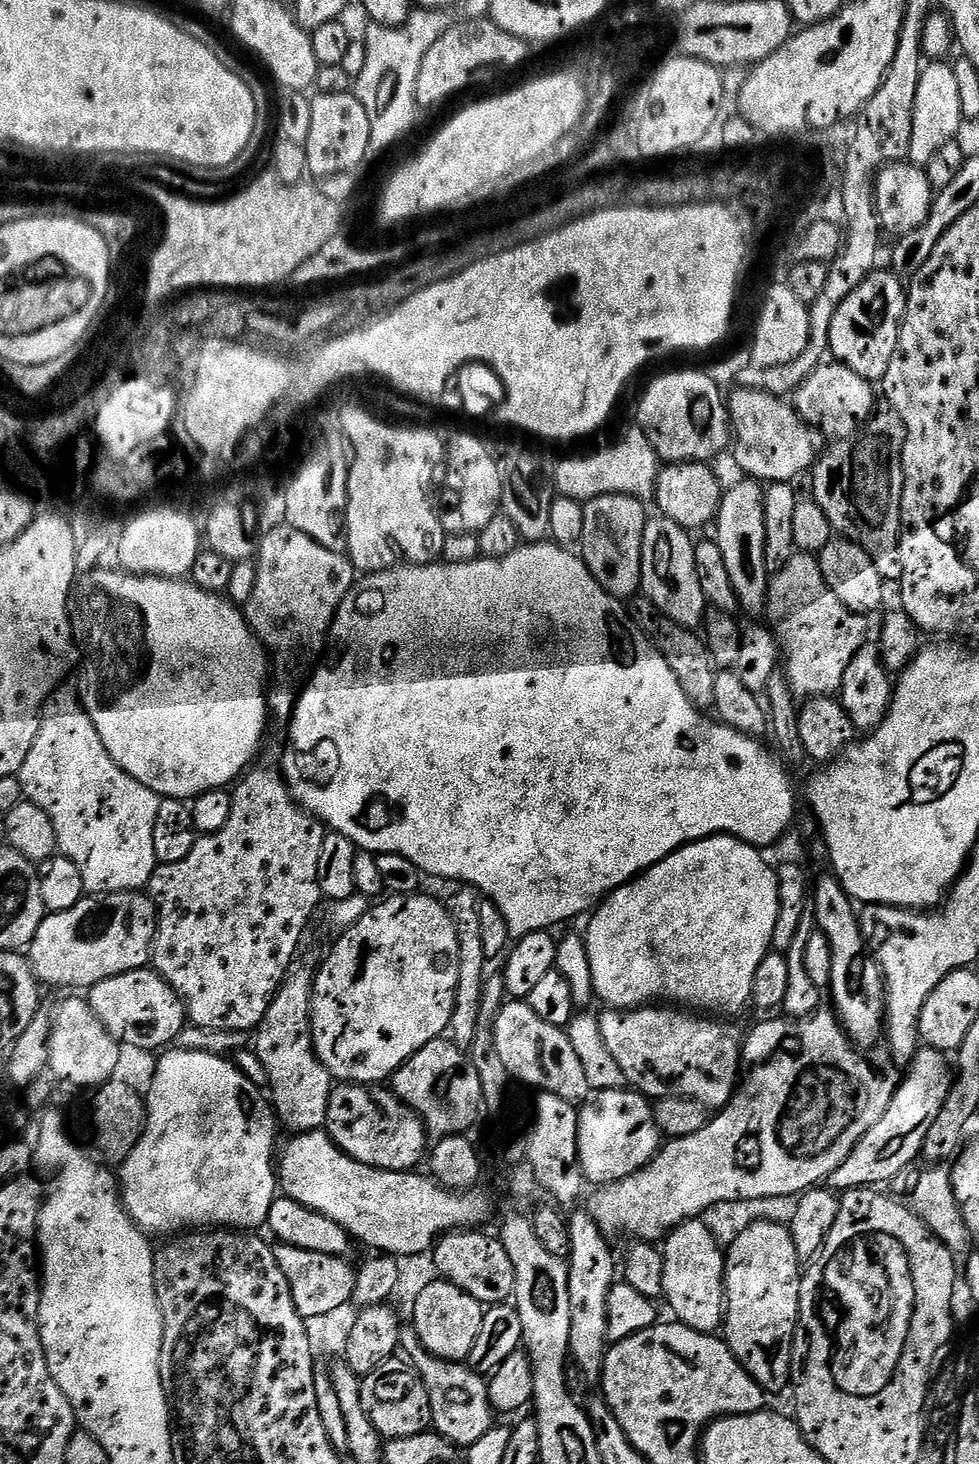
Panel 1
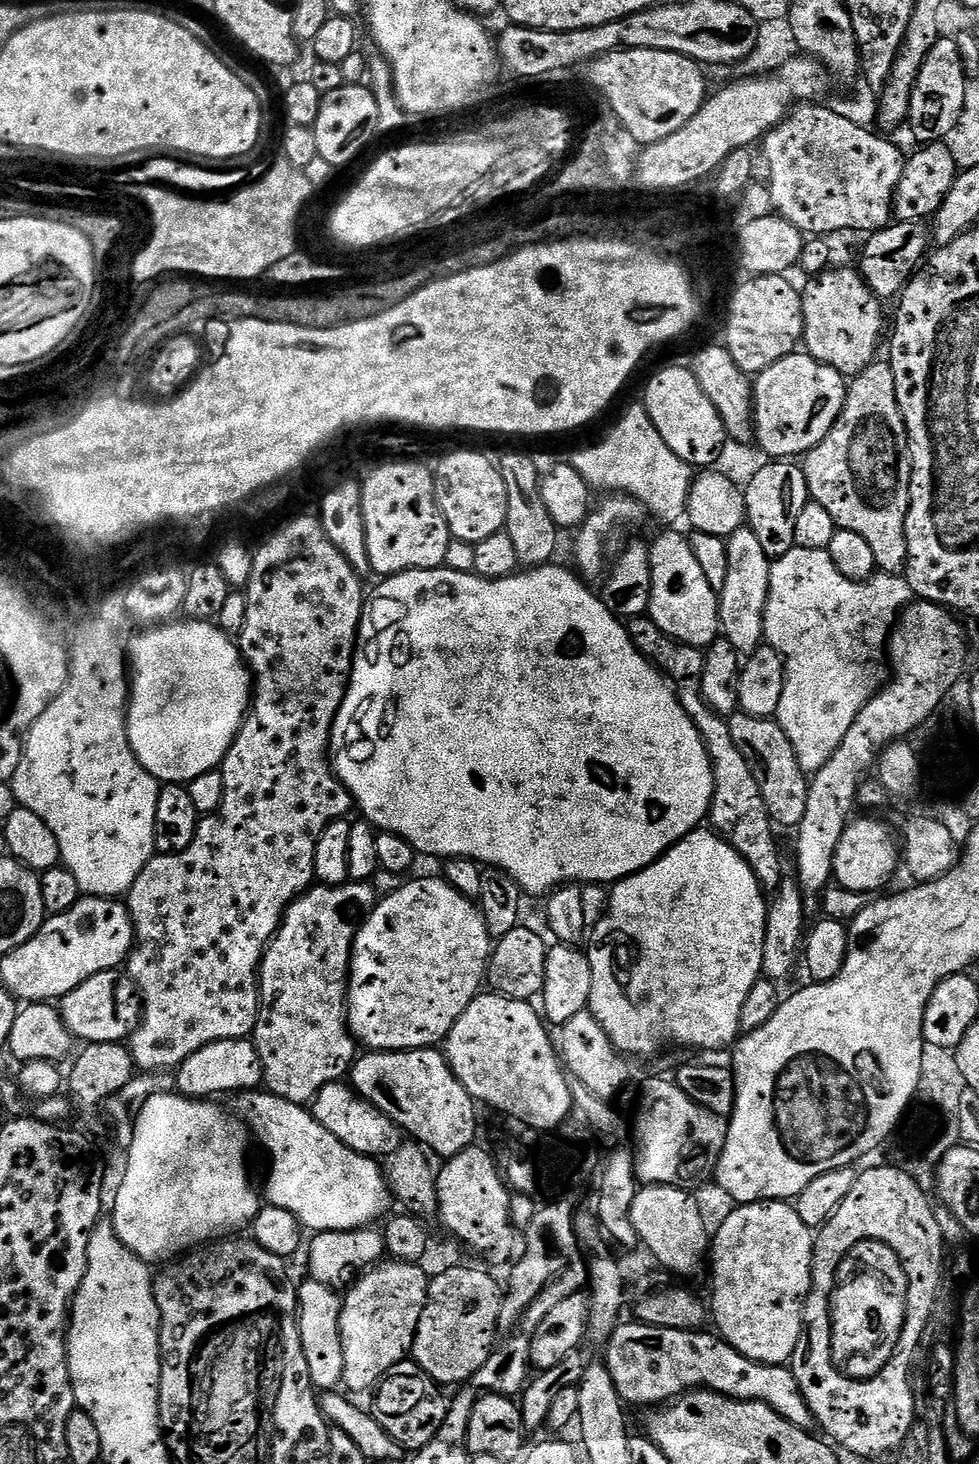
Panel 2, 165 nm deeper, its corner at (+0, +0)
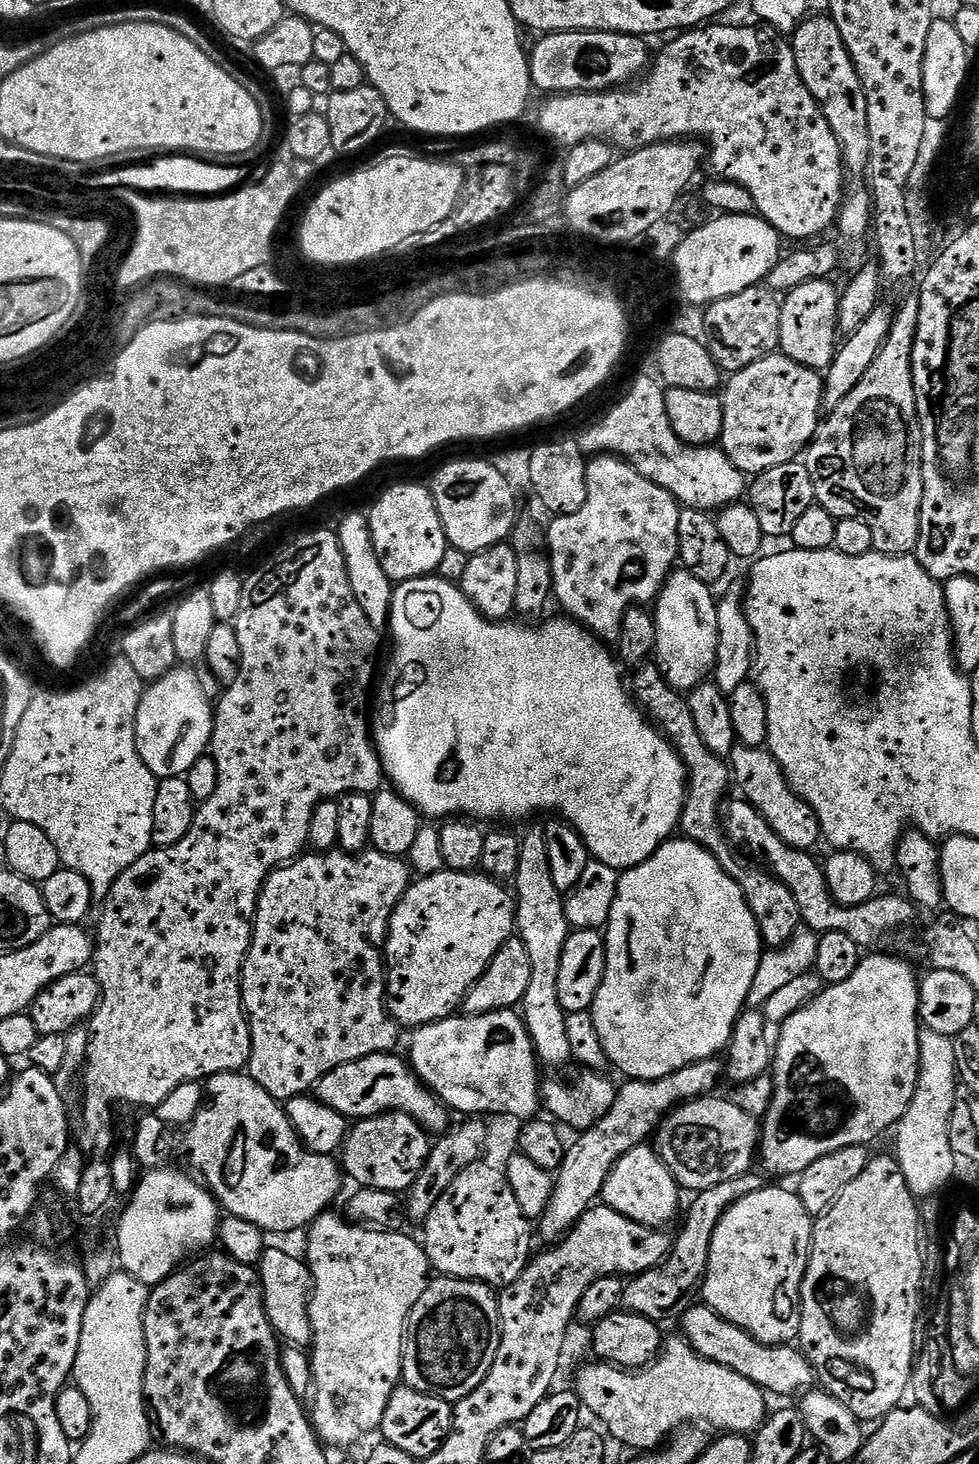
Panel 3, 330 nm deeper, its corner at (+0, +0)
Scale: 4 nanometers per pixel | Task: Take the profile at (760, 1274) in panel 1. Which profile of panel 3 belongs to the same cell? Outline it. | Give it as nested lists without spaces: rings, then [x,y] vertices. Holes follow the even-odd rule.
[[[765,1186],[756,1193],[747,1194],[741,1201],[734,1202],[722,1214],[721,1221],[718,1222],[717,1229],[714,1230],[713,1240],[710,1242],[708,1268],[705,1271],[702,1281],[704,1288],[703,1303],[713,1308],[722,1318],[734,1322],[734,1326],[742,1326],[758,1342],[763,1344],[792,1344],[800,1335],[800,1309],[802,1307],[802,1291],[800,1292],[800,1283],[804,1280],[804,1271],[810,1264],[810,1249],[812,1247],[812,1229],[814,1227],[813,1217],[809,1216],[806,1206],[802,1206],[799,1195],[795,1191],[787,1192],[784,1188],[771,1188]]]

